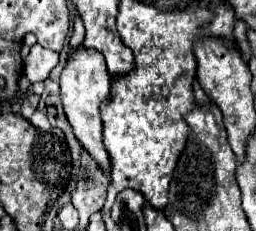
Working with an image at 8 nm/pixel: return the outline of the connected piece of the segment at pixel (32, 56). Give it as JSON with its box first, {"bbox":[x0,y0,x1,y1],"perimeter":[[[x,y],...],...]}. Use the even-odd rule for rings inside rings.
{"bbox":[24,44,58,84],"perimeter":[[[34,44],[30,48],[28,58],[24,60],[24,74],[30,80],[30,84],[38,82],[38,80],[46,80],[50,70],[58,64],[58,52],[54,50],[46,50],[40,44]]]}

